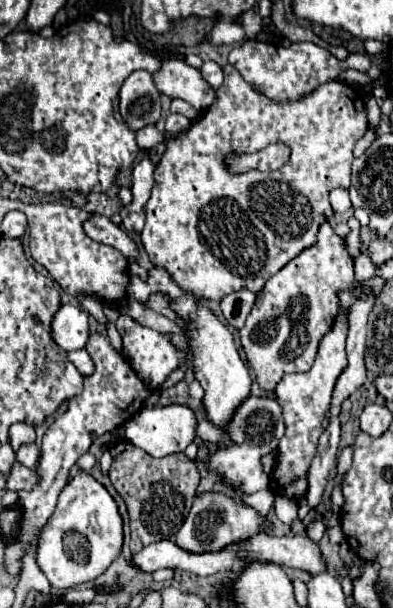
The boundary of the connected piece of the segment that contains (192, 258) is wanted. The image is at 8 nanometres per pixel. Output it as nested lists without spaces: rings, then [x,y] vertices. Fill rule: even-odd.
[[[224,65],[224,83],[218,99],[182,137],[170,139],[160,165],[154,169],[152,195],[144,207],[146,225],[140,235],[142,245],[154,265],[166,267],[174,281],[192,291],[198,299],[216,299],[240,289],[262,291],[264,283],[278,273],[300,251],[316,243],[318,227],[334,213],[328,193],[336,187],[350,187],[352,149],[368,131],[364,99],[354,87],[342,81],[328,81],[296,101],[272,101],[240,77],[234,65]],[[272,143],[290,147],[290,159],[276,171],[248,171],[230,175],[224,169],[224,155],[230,151],[256,153]]]

